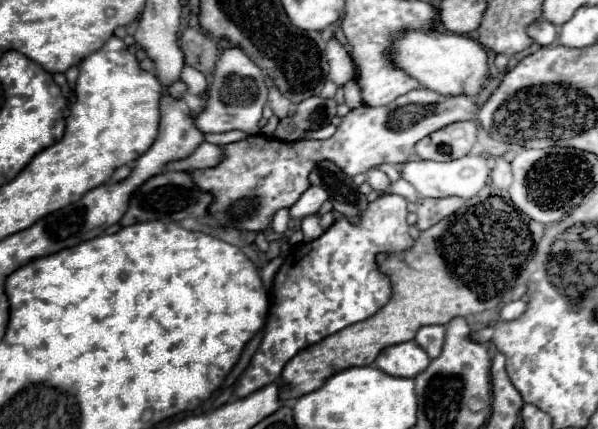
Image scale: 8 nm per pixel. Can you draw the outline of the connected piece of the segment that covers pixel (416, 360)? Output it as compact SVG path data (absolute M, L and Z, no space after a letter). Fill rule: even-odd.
M409 340L409 342L387 346L377 356L375 366L391 376L415 378L417 372L423 372L429 366L429 356L415 340Z

